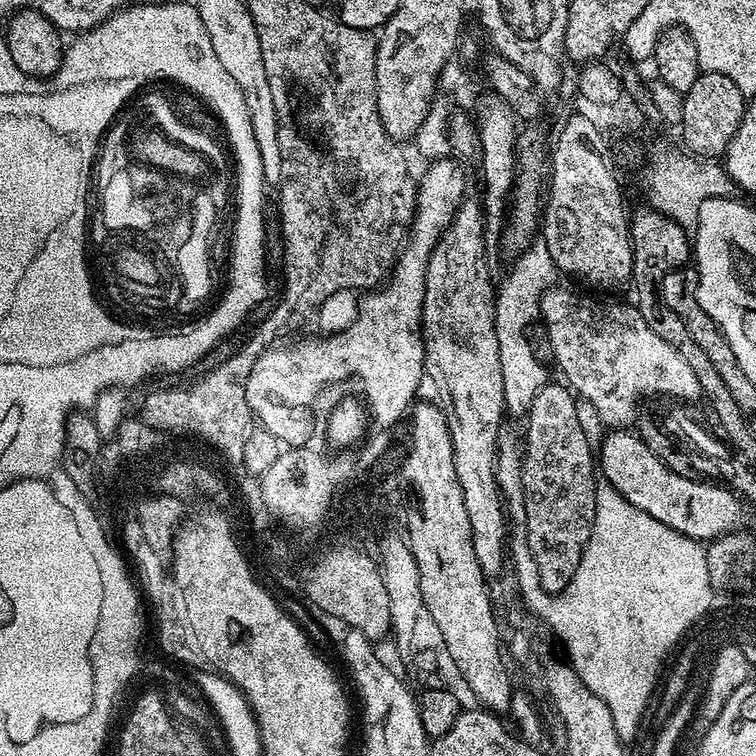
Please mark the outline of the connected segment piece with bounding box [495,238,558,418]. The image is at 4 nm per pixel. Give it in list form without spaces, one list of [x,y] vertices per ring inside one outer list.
[[[541,238],[533,239],[528,245],[527,250],[519,253],[515,257],[516,262],[505,276],[502,284],[497,287],[496,304],[495,304],[495,334],[498,337],[499,358],[502,365],[503,380],[503,398],[505,411],[512,417],[525,417],[530,408],[530,402],[533,401],[534,394],[537,393],[542,385],[548,382],[545,366],[538,360],[527,336],[526,332],[530,324],[540,316],[540,302],[543,292],[555,285],[558,277],[557,268],[550,256],[546,242]]]

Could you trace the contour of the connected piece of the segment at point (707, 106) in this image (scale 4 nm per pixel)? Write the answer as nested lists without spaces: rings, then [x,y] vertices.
[[[701,71],[694,86],[690,86],[683,97],[682,122],[678,126],[678,132],[684,135],[683,147],[697,158],[723,157],[730,146],[730,138],[734,138],[744,117],[746,97],[742,90],[738,90],[738,86],[734,86],[726,74]]]

